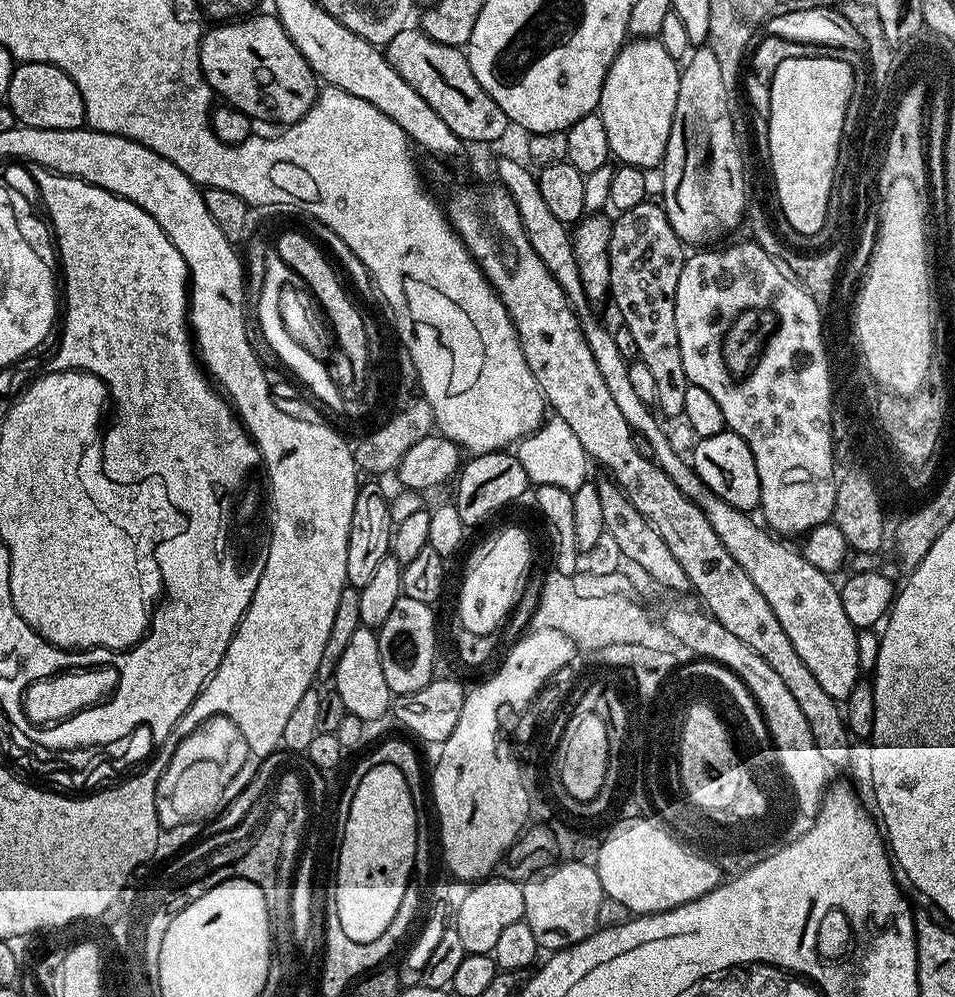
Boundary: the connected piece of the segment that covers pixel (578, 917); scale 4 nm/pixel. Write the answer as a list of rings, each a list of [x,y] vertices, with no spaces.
[[[571,858],[565,860],[565,864],[549,863],[523,881],[523,919],[530,926],[530,930],[534,930],[534,938],[540,949],[549,953],[574,946],[597,931],[601,923],[600,907],[606,904],[604,887],[596,869],[580,865]]]

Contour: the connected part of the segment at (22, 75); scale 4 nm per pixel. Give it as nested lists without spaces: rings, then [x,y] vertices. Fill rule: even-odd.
[[[19,63],[12,72],[6,104],[25,128],[74,130],[86,124],[82,94],[64,71],[49,63]]]

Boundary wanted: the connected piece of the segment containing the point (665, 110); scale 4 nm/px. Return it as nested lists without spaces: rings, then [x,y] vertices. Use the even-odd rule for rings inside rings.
[[[656,38],[651,40],[633,39],[631,42],[625,43],[620,53],[614,58],[602,86],[598,115],[606,126],[609,153],[615,159],[617,156],[620,164],[629,164],[645,170],[661,167],[674,122],[680,72],[681,65],[674,58],[670,58],[670,54],[666,54],[666,50]]]

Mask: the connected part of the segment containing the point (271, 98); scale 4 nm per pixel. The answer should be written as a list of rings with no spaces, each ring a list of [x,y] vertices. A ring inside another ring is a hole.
[[[253,14],[235,22],[220,22],[200,37],[200,65],[202,74],[213,93],[221,101],[244,112],[253,121],[277,120],[280,126],[298,123],[312,109],[318,95],[318,77],[313,72],[298,46],[288,37],[286,29],[275,14]]]

